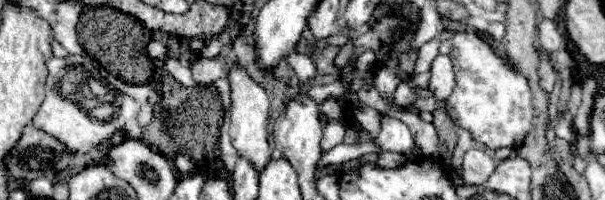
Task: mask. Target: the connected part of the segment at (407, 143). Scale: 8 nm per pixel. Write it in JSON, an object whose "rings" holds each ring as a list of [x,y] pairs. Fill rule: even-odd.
{"rings":[[[383,116],[383,126],[381,126],[381,150],[391,150],[391,152],[409,152],[415,146],[413,136],[407,128],[405,122],[397,118]]]}

